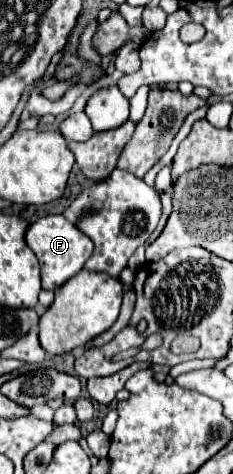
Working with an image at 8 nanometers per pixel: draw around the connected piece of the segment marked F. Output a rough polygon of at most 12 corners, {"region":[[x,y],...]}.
{"region":[[64,215],[26,231],[42,289],[58,289],[84,267],[92,241]]}

